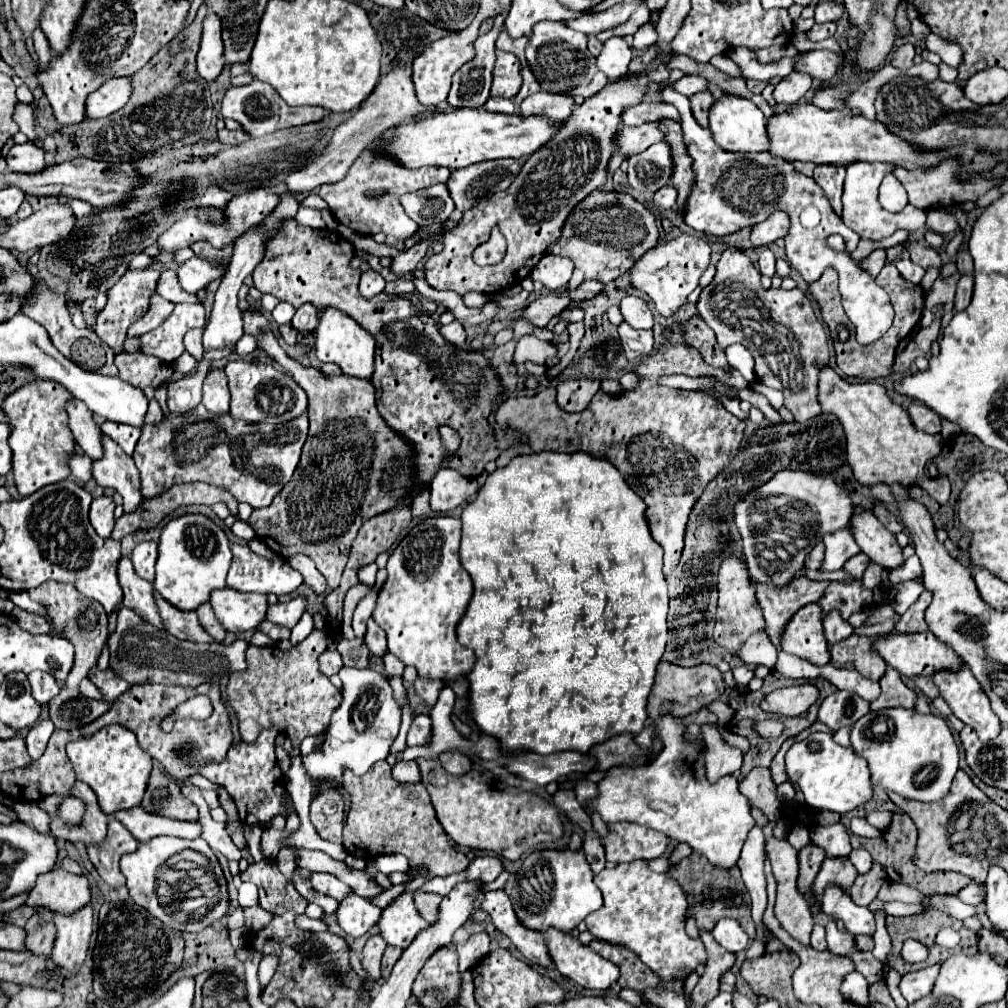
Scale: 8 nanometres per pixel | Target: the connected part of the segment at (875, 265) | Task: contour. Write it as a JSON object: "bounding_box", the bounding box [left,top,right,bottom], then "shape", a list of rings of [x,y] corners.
{"bounding_box":[861,251,887,277],"shape":[[[875,251],[875,253],[871,253],[865,261],[861,261],[861,267],[865,267],[865,271],[875,277],[875,275],[883,269],[885,261],[887,261],[887,259],[885,259],[885,251]]]}

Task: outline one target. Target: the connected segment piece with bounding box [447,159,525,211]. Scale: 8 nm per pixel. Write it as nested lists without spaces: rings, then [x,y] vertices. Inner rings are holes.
[[[495,159],[453,171],[447,187],[457,211],[467,211],[493,193],[507,189],[515,175],[519,175],[523,163],[525,159]]]

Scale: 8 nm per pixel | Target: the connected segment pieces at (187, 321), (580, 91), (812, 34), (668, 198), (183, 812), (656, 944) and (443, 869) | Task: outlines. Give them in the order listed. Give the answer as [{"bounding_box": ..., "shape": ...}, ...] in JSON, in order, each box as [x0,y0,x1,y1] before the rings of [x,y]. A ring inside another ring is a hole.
[{"bounding_box":[139,303,207,363],"shape":[[[179,303],[179,305],[175,305],[175,309],[167,321],[163,321],[157,329],[139,337],[141,339],[139,351],[147,353],[147,355],[155,355],[163,363],[173,363],[185,351],[183,335],[189,329],[205,327],[205,323],[207,323],[205,309],[201,305]]]},{"bounding_box":[525,31,609,99],"shape":[[[531,31],[529,43],[525,47],[525,59],[527,59],[533,75],[537,77],[541,89],[547,93],[561,93],[561,95],[571,95],[571,97],[581,95],[583,99],[587,99],[587,97],[593,97],[595,93],[599,93],[609,83],[607,75],[603,75],[595,67],[595,57],[587,49],[587,37],[585,35],[581,35],[581,37],[577,35],[571,39],[563,37],[561,41],[547,39],[547,41],[535,43],[535,31]],[[567,43],[575,43],[575,49],[573,49],[573,45],[567,45]],[[567,47],[571,47],[571,49],[567,49]]]},{"bounding_box":[809,23,837,41],"shape":[[[821,23],[821,25],[815,25],[811,31],[809,31],[809,39],[811,41],[823,41],[823,39],[829,39],[829,37],[833,37],[833,33],[835,33],[835,29],[837,29],[837,23]]]},{"bounding_box":[655,185,677,207],"shape":[[[667,185],[667,187],[661,187],[657,193],[655,193],[655,205],[661,205],[661,207],[675,207],[677,203],[677,189],[673,185]]]},{"bounding_box":[141,763,197,819],"shape":[[[157,763],[153,767],[149,787],[141,805],[147,811],[155,811],[157,815],[175,819],[197,819],[197,807],[187,797],[183,797],[181,787],[175,783],[175,779],[171,779]]]},{"bounding_box":[585,861,707,983],"shape":[[[635,861],[603,869],[595,875],[595,885],[605,897],[605,905],[585,919],[595,939],[627,947],[661,979],[661,983],[685,981],[697,965],[707,963],[703,941],[691,939],[685,931],[687,899],[683,887],[679,887],[673,877],[651,871],[645,861]]]},{"bounding_box":[343,761,457,877],"shape":[[[381,761],[363,777],[355,777],[345,769],[343,787],[351,795],[351,809],[343,829],[343,845],[347,853],[361,859],[371,859],[383,853],[401,853],[409,859],[411,869],[425,867],[433,877],[457,873],[457,849],[437,821],[429,793],[421,783],[409,785],[393,781],[391,767]]]}]

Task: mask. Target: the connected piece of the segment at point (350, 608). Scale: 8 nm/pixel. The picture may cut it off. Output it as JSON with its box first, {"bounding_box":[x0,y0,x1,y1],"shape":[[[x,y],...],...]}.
{"bounding_box":[341,583,369,639],"shape":[[[357,583],[347,595],[345,595],[345,607],[343,607],[343,627],[341,627],[341,631],[343,631],[343,637],[345,639],[349,639],[349,637],[355,637],[355,633],[353,633],[353,629],[351,629],[351,615],[353,615],[353,611],[355,611],[355,607],[357,607],[357,603],[365,597],[369,593],[369,587],[363,587],[361,583]]]}

